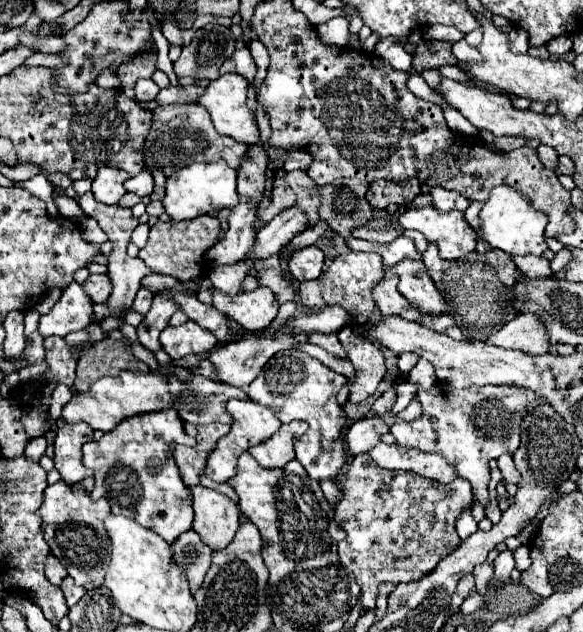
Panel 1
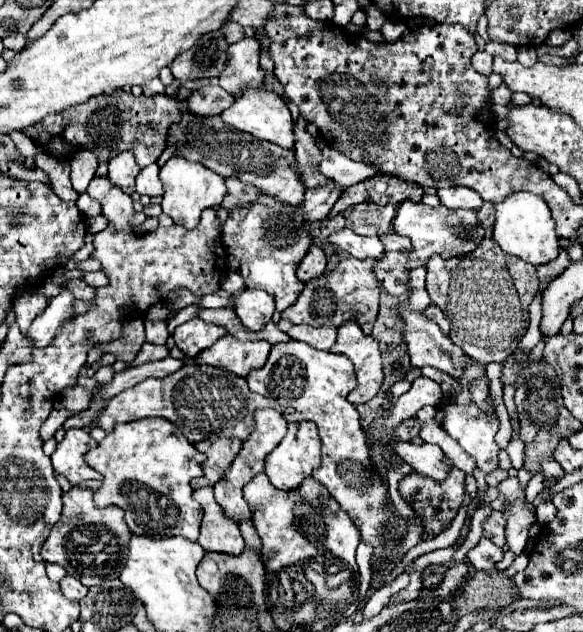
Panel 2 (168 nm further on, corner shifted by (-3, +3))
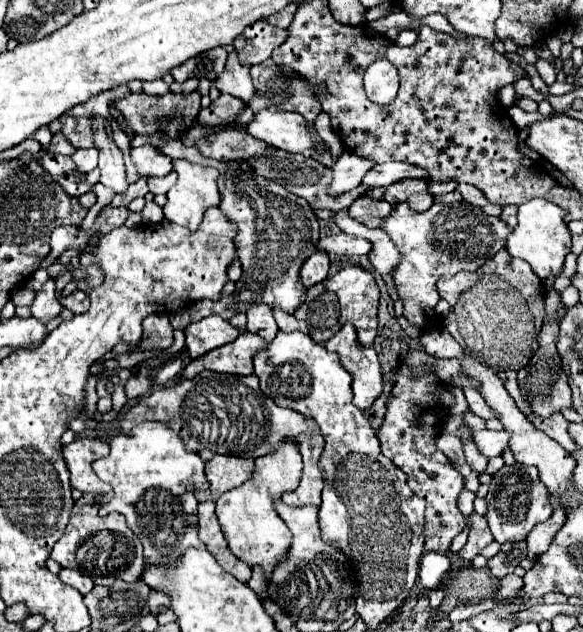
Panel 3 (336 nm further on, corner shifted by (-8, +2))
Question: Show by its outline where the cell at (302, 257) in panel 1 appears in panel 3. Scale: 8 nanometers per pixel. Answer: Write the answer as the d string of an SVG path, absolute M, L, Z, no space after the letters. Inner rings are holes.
M315 251L305 263L303 263L303 269L299 273L301 277L301 283L305 287L311 287L315 283L321 283L327 279L327 273L329 273L329 257L325 251Z

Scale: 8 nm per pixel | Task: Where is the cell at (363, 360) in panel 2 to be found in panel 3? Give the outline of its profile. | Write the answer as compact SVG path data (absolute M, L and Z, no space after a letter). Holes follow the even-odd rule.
M345 323L341 331L325 343L325 347L327 351L335 351L341 365L353 375L353 405L357 405L361 411L369 409L383 391L381 361L375 347L361 345L355 327L349 323Z

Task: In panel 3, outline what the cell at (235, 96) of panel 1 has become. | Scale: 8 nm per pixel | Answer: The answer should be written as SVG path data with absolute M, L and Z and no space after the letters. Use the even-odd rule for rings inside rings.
M263 109L255 113L251 123L247 123L247 133L251 133L255 139L265 141L271 147L277 147L289 153L303 153L307 157L315 157L327 167L333 165L329 149L325 151L325 157L315 153L313 137L317 137L317 141L321 139L317 131L309 133L309 129L305 129L305 119L299 113Z

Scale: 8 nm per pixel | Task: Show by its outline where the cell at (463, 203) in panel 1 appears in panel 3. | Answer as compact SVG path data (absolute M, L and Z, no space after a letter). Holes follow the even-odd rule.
M459 183L455 191L459 191L459 193L461 193L461 197L463 197L463 201L467 201L469 205L481 207L487 215L495 215L495 217L499 217L501 207L499 207L499 205L491 205L491 203L485 199L485 195L483 195L477 187L467 185L467 183Z

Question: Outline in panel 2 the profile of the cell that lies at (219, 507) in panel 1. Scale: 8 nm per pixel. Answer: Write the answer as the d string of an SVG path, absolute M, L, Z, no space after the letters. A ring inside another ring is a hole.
M212 488L194 490L192 496L204 510L198 544L206 552L222 552L238 556L244 550L244 538L240 534L240 528L232 524L232 520L228 520L224 516L224 510L216 504Z

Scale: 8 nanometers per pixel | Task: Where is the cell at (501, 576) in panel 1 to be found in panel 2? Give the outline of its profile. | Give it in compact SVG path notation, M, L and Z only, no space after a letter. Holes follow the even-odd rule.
M506 478L498 486L498 498L506 504L502 514L506 520L506 542L514 554L520 554L528 540L528 530L536 522L536 510L526 500L518 478Z

